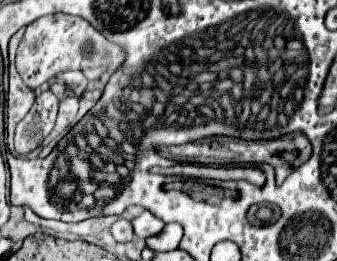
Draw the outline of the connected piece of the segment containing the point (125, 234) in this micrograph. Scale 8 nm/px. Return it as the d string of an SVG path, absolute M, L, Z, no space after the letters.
M127 219L115 221L113 227L111 227L111 233L113 233L115 241L119 241L119 243L127 243L127 241L133 239L133 227L131 227L131 223Z

